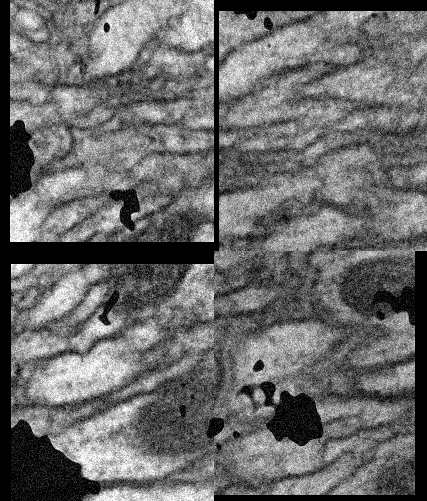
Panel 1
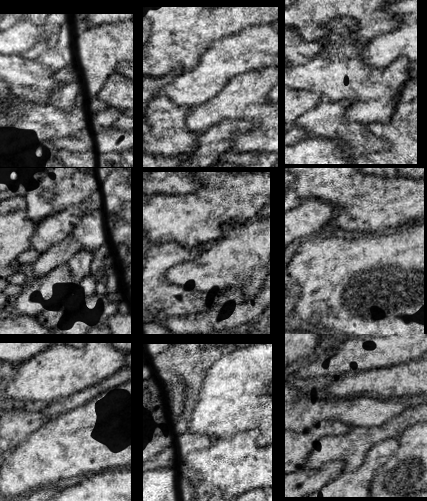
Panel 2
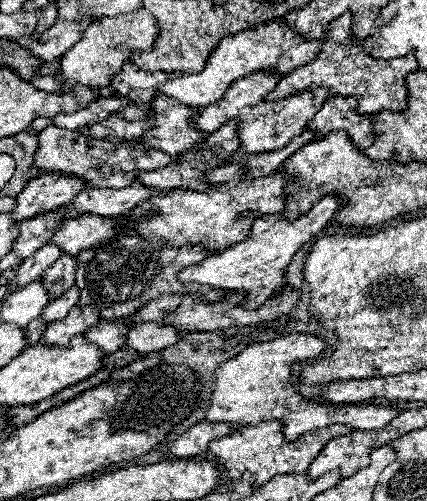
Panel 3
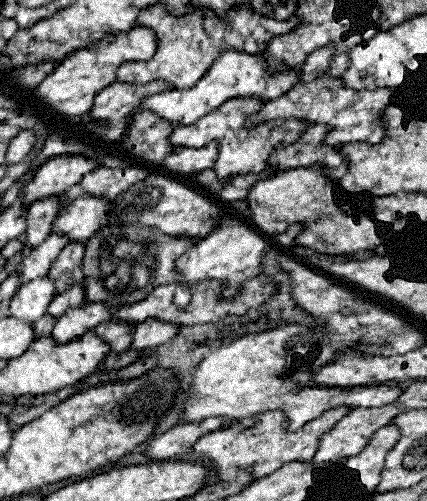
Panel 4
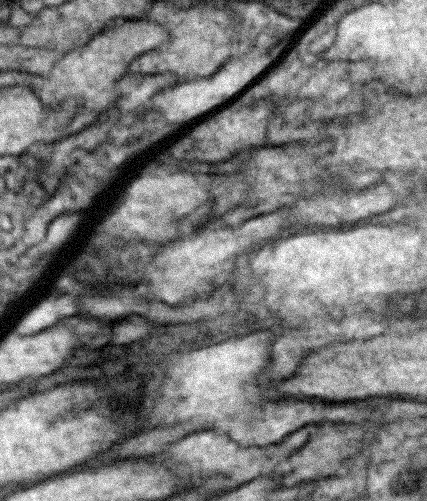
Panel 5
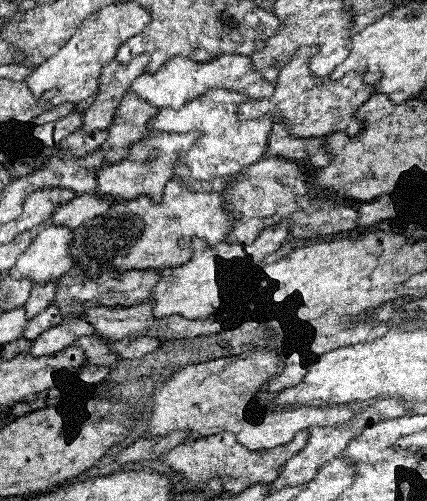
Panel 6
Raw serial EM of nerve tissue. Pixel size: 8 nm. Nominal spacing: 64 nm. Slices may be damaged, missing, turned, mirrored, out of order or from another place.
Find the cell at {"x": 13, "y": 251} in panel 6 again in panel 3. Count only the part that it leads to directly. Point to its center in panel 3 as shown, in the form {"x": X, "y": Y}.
{"x": 34, "y": 232}

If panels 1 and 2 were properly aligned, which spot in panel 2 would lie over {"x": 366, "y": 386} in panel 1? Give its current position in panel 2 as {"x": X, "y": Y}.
{"x": 367, "y": 386}

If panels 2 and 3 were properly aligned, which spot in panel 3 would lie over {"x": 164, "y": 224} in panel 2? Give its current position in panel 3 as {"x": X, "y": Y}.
{"x": 197, "y": 221}

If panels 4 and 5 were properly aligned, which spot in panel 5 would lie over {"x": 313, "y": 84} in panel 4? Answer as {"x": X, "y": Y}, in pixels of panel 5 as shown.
{"x": 309, "y": 56}

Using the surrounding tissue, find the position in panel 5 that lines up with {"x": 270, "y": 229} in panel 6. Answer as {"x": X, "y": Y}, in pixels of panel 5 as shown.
{"x": 258, "y": 218}

